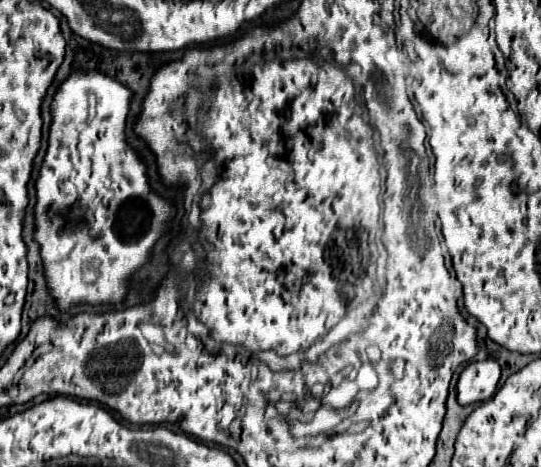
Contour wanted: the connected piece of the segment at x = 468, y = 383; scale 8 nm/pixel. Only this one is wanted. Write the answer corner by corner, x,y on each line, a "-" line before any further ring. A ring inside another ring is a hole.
475,361
471,363
457,381
457,401
461,405
481,403
495,395
501,377
497,361

